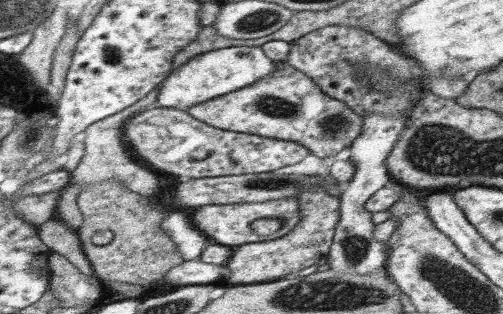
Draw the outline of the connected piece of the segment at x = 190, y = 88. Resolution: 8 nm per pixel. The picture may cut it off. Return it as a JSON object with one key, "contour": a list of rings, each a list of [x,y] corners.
{"contour":[[[237,46],[214,49],[190,57],[179,67],[173,67],[169,75],[157,85],[156,100],[159,107],[175,108],[186,111],[195,104],[230,94],[238,89],[245,88],[265,76],[270,75],[275,69],[275,61],[268,58],[260,46]]]}

